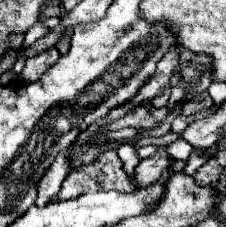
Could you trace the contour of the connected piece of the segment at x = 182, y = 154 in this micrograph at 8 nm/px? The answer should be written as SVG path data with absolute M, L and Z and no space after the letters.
M177 139L166 147L173 159L182 161L187 161L194 149L183 139Z

